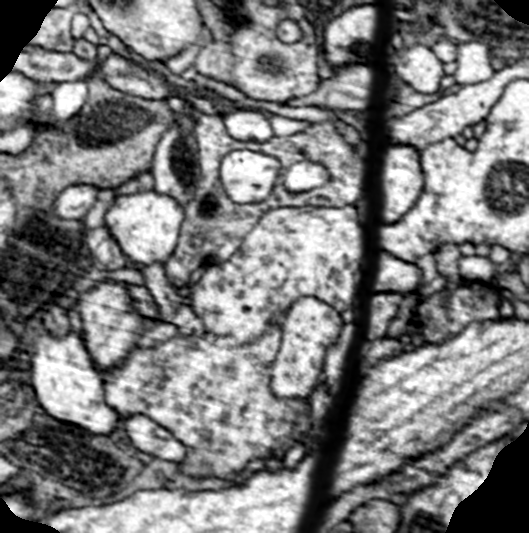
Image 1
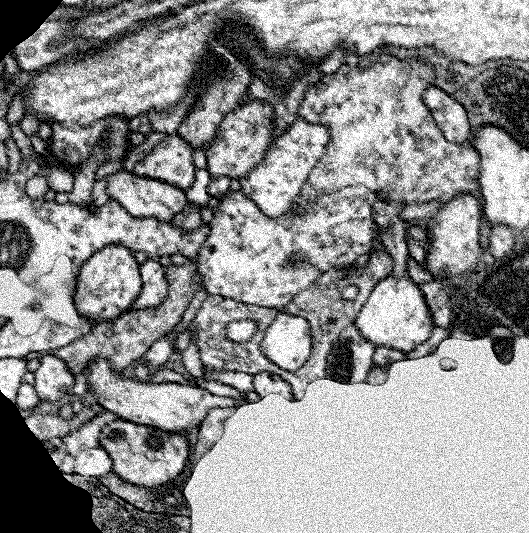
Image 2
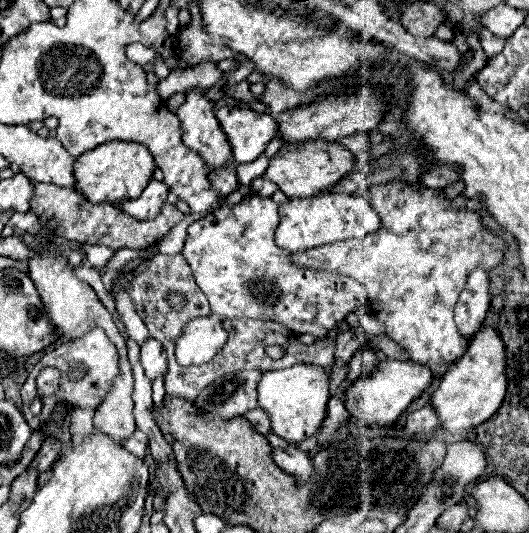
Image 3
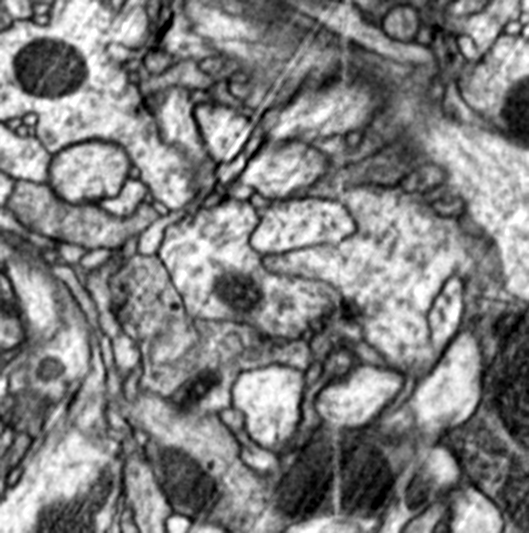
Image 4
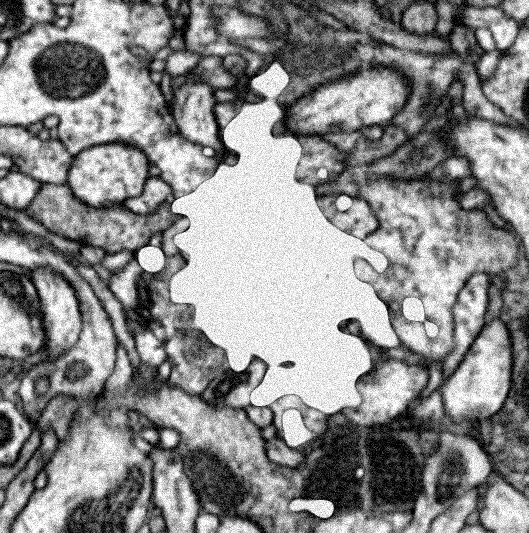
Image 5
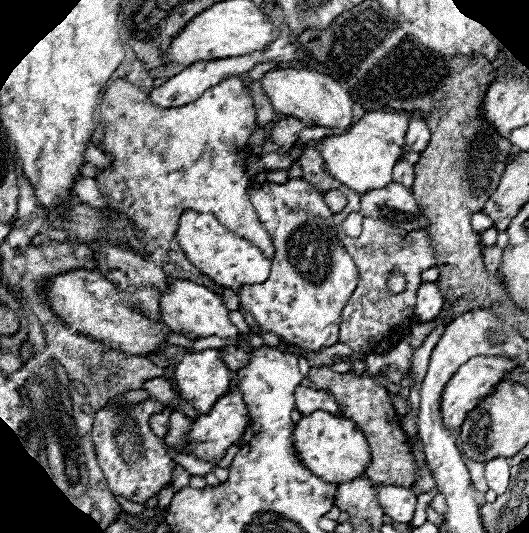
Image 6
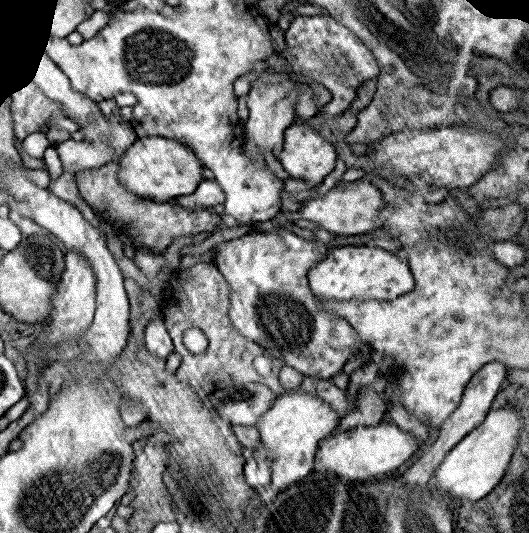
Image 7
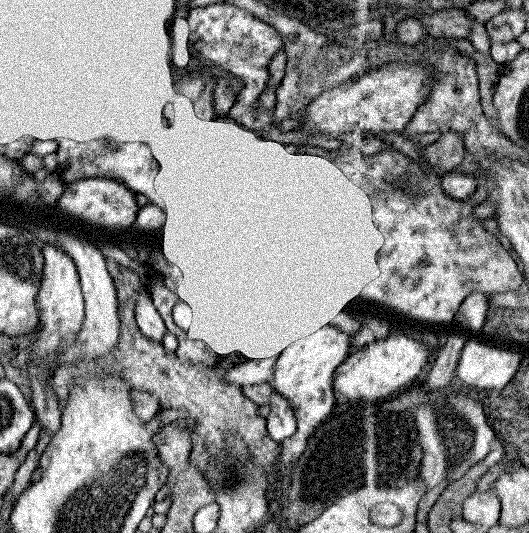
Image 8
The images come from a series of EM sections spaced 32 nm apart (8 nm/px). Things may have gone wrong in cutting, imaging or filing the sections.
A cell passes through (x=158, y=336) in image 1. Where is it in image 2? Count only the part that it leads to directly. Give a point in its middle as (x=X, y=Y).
(x=410, y=213)

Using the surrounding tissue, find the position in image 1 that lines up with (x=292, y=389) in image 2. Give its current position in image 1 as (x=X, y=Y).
(x=229, y=131)

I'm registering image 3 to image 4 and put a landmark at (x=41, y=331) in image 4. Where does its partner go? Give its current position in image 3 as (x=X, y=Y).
(x=67, y=333)

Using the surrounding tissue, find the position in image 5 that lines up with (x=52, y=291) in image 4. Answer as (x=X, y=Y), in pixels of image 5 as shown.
(x=77, y=293)

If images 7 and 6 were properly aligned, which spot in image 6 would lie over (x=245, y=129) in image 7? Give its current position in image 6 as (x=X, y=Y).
(x=241, y=435)

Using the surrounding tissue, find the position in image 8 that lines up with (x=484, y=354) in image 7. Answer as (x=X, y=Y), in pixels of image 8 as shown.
(x=460, y=290)

